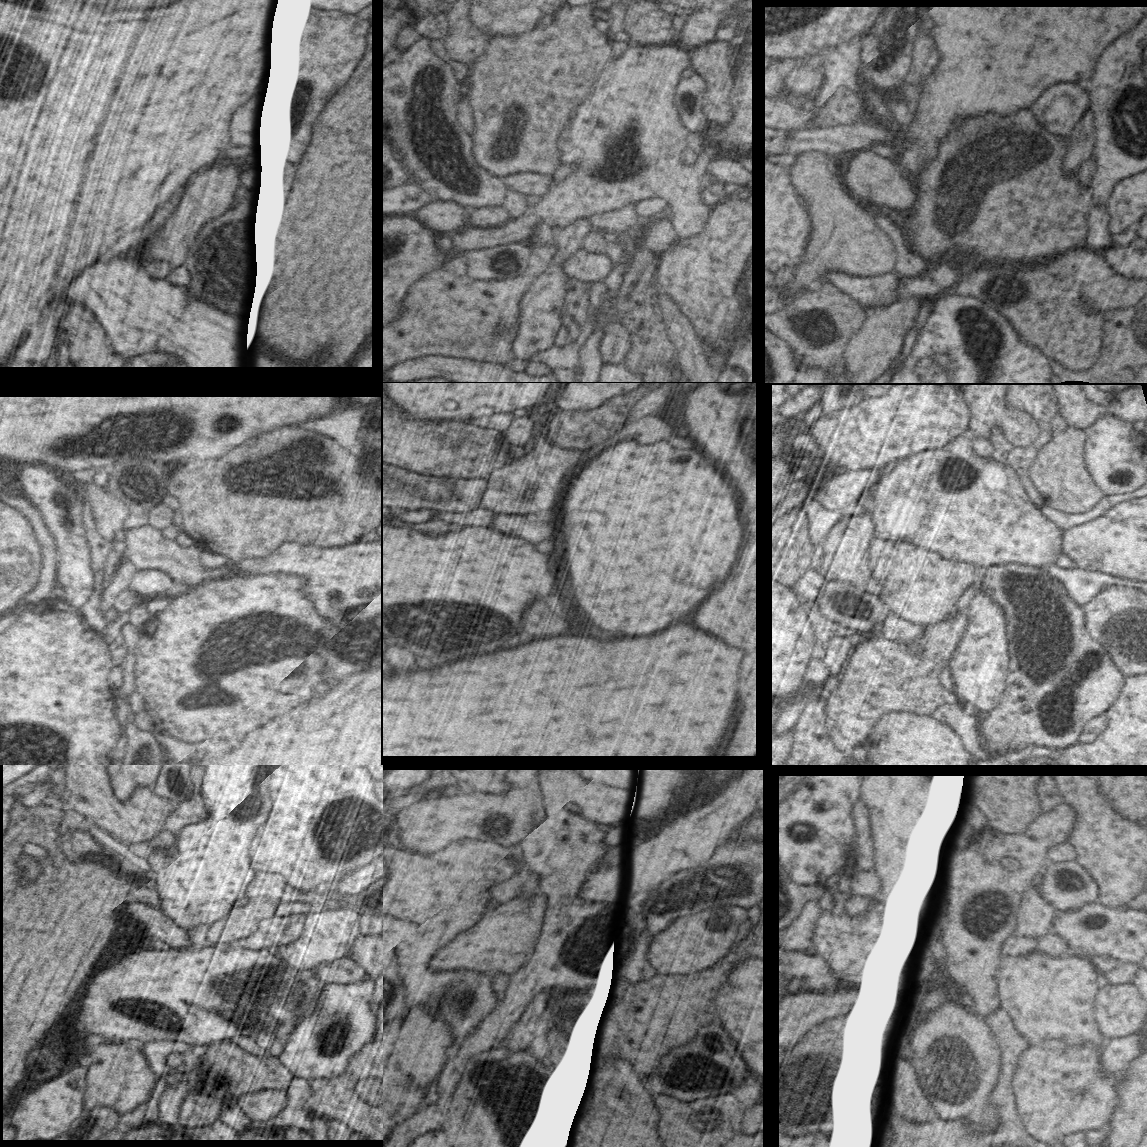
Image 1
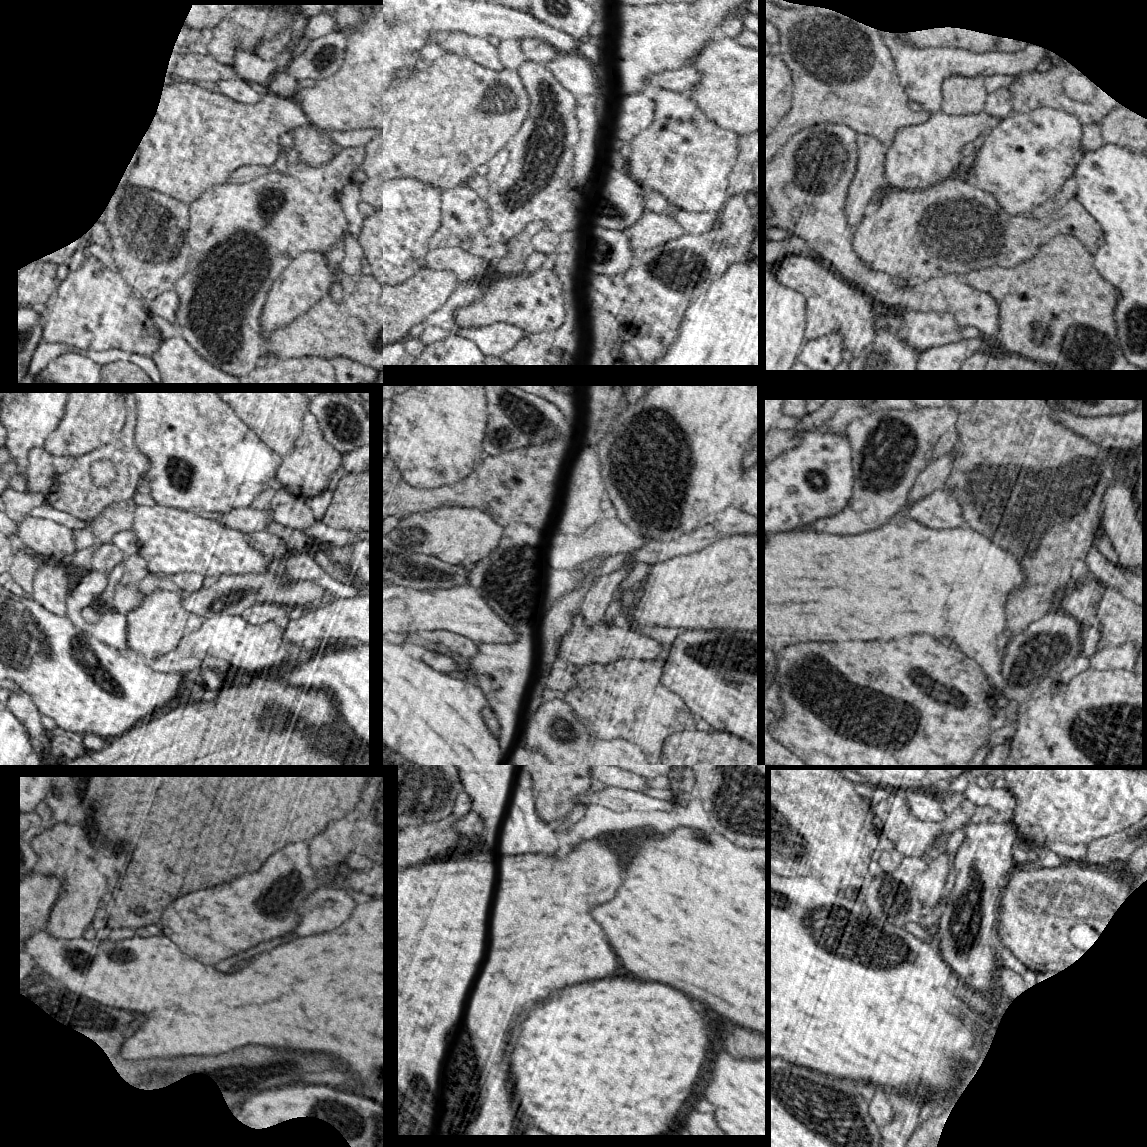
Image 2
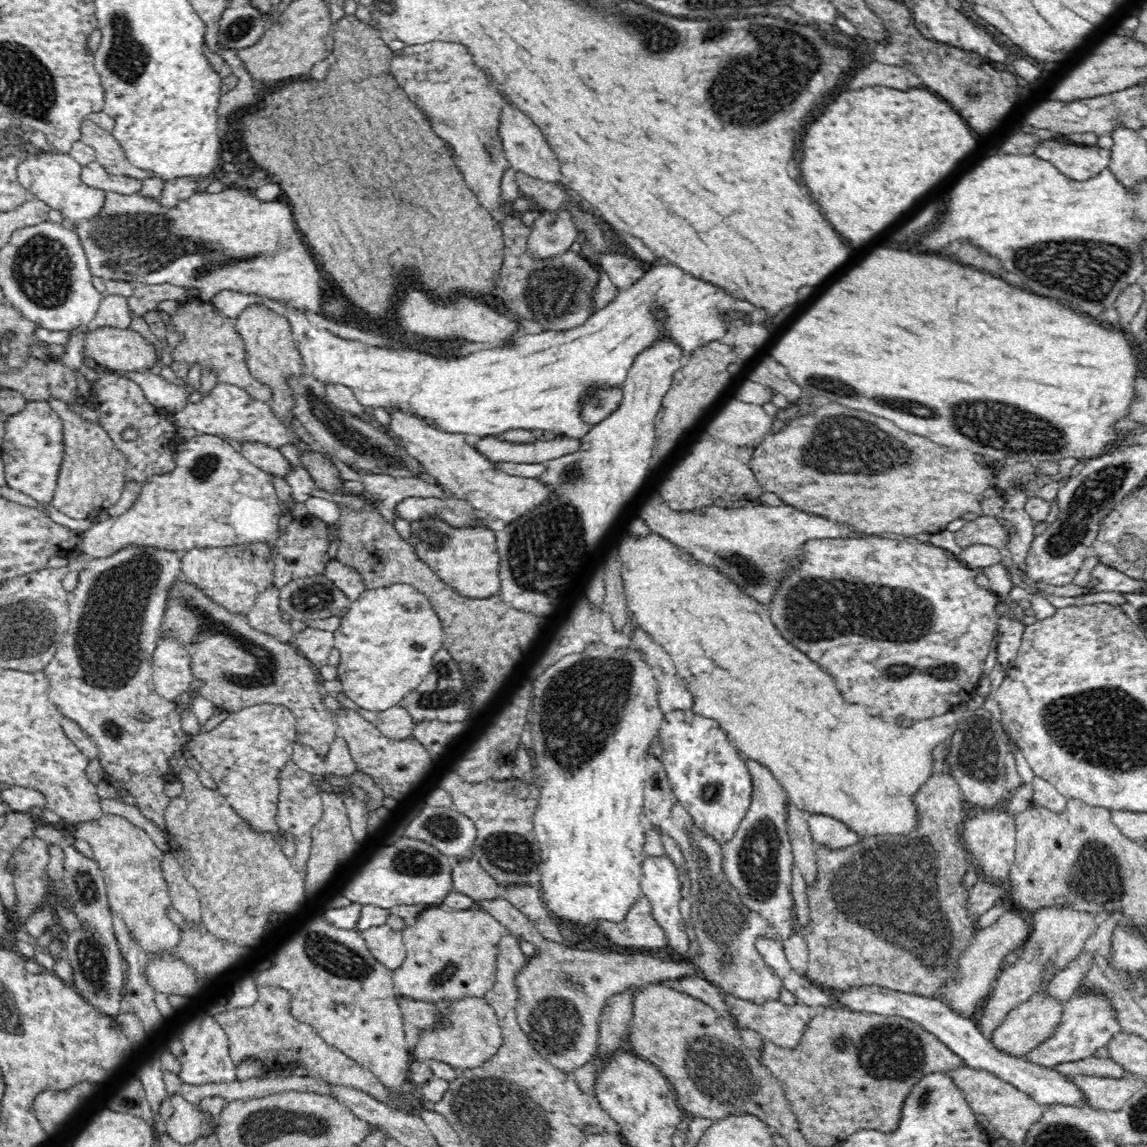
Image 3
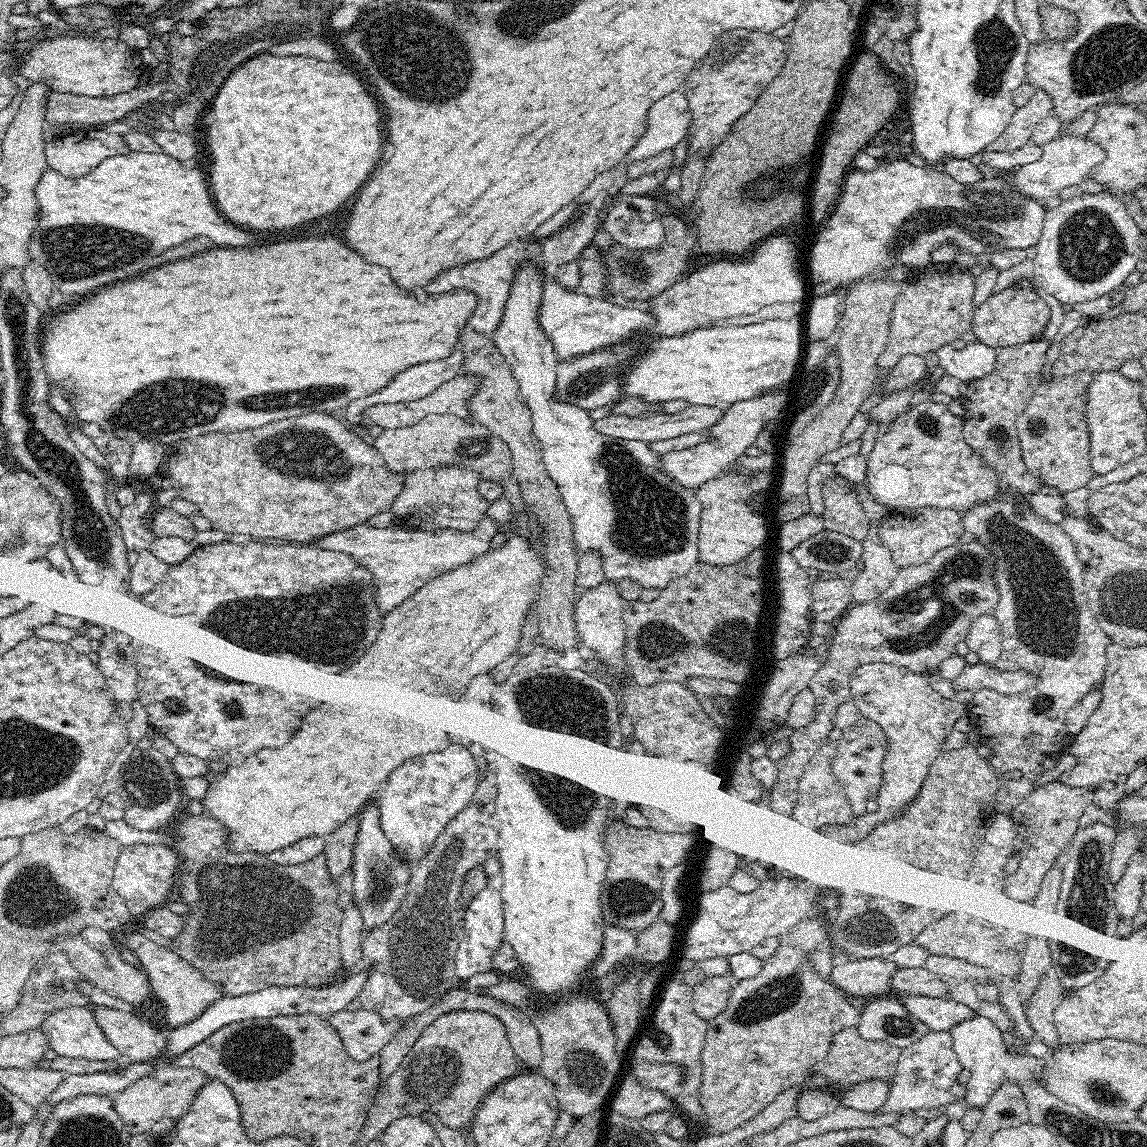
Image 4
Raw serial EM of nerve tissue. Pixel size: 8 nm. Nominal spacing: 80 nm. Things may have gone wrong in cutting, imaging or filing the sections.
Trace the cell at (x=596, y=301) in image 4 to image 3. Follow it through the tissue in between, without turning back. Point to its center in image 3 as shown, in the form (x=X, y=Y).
(x=539, y=383)

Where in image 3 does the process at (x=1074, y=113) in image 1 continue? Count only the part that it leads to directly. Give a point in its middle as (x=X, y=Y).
(x=826, y=832)

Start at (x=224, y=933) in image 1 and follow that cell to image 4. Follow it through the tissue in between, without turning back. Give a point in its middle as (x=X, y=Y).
(x=1018, y=132)

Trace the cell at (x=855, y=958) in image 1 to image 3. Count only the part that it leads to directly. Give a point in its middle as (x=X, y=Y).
(x=641, y=930)

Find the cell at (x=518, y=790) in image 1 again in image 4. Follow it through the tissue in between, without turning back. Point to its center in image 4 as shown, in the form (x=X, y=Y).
(x=441, y=440)

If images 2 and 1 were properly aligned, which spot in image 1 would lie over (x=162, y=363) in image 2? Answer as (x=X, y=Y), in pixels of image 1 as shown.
(x=1055, y=532)

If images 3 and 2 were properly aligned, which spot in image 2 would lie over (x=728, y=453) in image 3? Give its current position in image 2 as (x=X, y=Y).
(x=639, y=735)

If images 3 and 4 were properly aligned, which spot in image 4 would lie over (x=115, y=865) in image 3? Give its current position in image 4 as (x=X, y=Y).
(x=1059, y=827)

